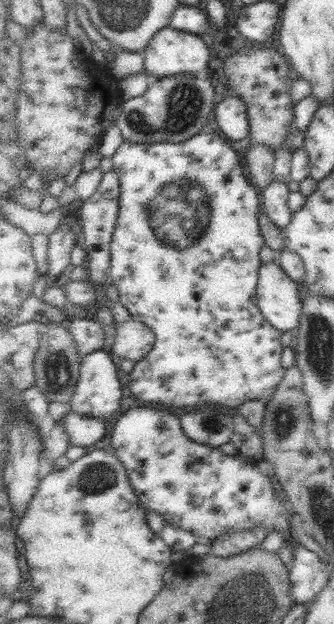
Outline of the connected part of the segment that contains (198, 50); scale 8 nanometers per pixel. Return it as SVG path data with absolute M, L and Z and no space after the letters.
M172 25L155 36L145 54L146 69L155 78L177 76L183 72L204 77L211 61L211 49L201 35Z

